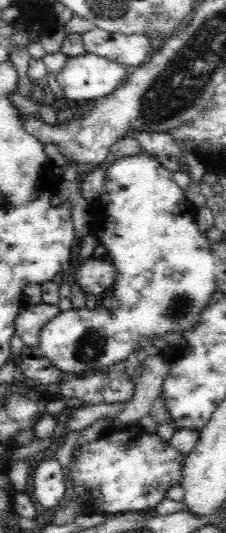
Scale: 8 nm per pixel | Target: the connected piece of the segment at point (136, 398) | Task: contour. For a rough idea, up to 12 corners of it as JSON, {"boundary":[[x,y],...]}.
{"boundary":[[162,353],[144,355],[133,398],[113,420],[124,429],[151,416],[169,369]]}

